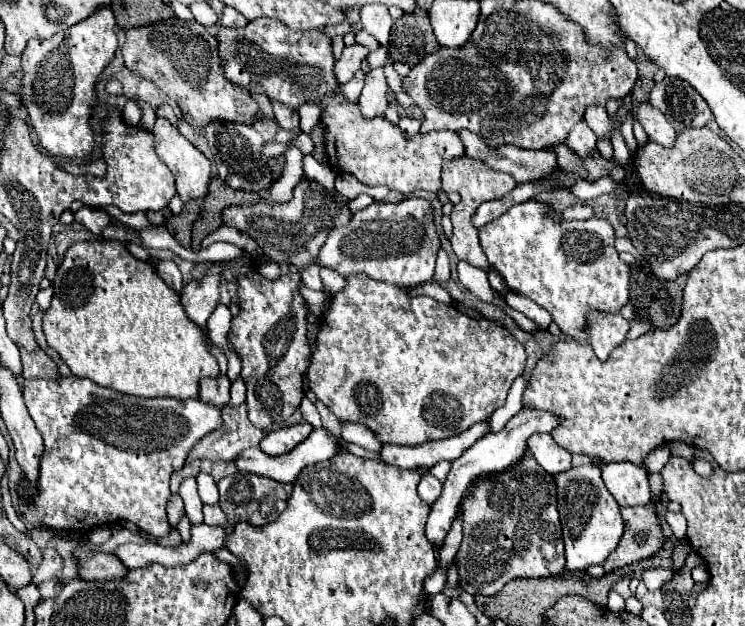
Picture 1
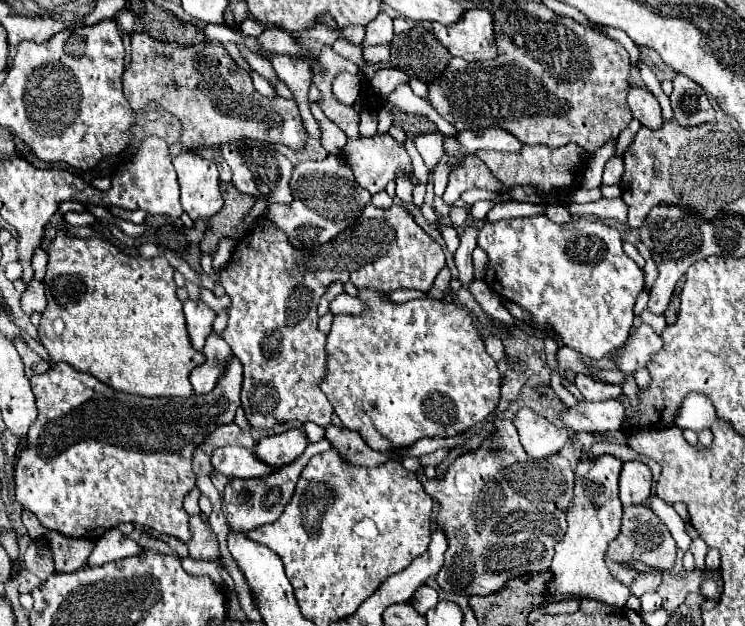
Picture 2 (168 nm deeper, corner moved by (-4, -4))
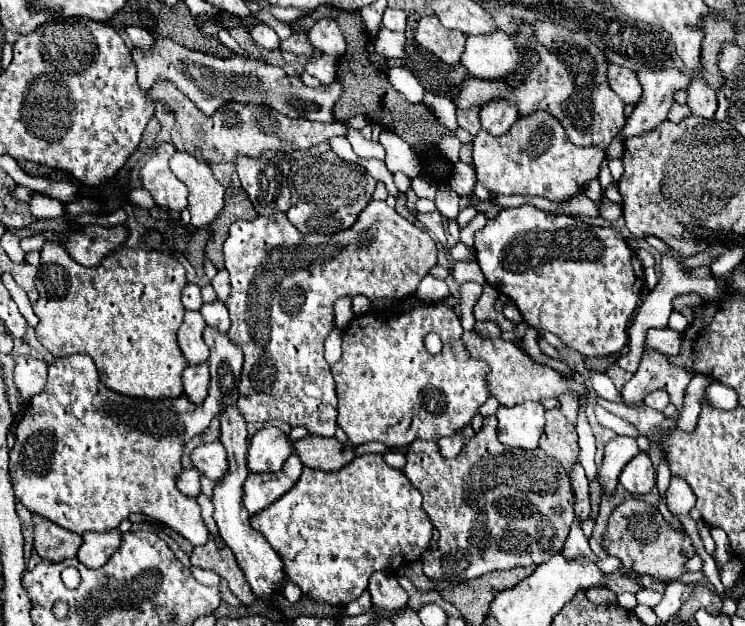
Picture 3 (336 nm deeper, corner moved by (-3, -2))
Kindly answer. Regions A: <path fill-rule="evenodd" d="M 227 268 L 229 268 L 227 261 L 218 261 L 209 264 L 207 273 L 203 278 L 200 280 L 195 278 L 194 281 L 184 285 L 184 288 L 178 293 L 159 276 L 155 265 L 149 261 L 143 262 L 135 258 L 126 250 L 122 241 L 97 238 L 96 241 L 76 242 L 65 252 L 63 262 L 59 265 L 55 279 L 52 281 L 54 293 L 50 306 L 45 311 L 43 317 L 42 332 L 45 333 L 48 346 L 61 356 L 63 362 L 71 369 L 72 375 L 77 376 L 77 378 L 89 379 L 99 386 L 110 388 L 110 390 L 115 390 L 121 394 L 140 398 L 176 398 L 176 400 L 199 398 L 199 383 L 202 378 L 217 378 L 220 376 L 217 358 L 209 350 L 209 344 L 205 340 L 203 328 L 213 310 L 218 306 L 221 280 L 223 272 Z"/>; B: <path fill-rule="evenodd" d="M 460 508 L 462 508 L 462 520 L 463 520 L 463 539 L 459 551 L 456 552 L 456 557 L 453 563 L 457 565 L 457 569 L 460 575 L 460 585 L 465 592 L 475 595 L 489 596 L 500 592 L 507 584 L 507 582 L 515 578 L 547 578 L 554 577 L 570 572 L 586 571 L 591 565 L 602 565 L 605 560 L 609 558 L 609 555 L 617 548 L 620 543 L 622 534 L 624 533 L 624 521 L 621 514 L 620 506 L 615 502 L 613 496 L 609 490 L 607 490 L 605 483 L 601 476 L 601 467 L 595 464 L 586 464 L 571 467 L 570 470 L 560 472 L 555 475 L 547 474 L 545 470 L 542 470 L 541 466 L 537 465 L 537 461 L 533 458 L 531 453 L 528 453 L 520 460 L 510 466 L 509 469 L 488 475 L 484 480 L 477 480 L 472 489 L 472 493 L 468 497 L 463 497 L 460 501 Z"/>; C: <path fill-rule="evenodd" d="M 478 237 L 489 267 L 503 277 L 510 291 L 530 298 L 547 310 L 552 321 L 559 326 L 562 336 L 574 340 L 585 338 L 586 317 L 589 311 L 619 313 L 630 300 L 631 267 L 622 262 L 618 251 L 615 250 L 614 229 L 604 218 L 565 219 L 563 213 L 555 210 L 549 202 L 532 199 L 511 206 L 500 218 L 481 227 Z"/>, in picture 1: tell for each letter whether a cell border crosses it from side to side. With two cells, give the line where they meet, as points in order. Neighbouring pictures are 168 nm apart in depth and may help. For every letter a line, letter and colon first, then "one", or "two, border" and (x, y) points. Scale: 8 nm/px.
A: two, border (180, 293), (180, 303), (186, 315), (203, 327)
B: two, border (553, 475), (559, 523), (566, 570)
C: one

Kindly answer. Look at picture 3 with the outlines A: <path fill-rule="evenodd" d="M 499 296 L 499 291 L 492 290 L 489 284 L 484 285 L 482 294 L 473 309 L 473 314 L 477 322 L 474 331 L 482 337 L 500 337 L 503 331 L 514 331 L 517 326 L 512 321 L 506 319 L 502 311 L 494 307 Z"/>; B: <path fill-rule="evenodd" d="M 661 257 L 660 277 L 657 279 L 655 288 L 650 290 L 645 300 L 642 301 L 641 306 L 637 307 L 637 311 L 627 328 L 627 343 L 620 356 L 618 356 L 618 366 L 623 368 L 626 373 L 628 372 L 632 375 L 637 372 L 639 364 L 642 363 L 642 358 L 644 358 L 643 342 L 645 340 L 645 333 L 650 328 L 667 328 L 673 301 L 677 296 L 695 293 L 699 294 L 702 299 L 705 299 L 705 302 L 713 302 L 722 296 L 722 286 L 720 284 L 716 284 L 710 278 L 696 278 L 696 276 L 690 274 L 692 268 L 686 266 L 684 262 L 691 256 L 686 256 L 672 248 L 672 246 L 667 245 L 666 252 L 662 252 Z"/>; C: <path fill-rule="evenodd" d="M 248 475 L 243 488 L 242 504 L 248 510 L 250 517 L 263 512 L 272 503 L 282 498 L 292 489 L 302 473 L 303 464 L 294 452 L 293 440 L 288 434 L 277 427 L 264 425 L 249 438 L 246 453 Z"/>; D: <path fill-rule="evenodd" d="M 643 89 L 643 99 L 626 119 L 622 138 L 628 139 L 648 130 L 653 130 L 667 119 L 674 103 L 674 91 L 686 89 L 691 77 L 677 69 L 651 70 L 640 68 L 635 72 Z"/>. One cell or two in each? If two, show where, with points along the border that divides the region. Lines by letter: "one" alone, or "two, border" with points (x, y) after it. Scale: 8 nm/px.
A: two, border (477, 321), (491, 319), (501, 330)
B: one
C: two, border (294, 453), (284, 461), (278, 471), (249, 472)
D: one

